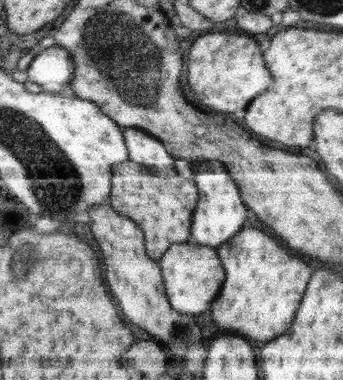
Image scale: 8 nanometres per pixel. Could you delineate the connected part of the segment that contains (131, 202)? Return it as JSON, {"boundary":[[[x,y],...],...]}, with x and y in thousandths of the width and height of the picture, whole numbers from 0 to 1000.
{"boundary":[[[388,424],[347,429],[329,442],[329,497],[324,497],[324,545],[353,561],[370,566],[376,576],[388,576],[411,611],[420,616],[426,668],[455,687],[469,682],[469,674],[510,639],[534,639],[557,632],[557,571],[563,555],[574,545],[580,529],[580,503],[569,492],[569,482],[557,471],[534,471],[522,458],[510,455],[510,466],[499,458],[466,458],[446,453]]]}

